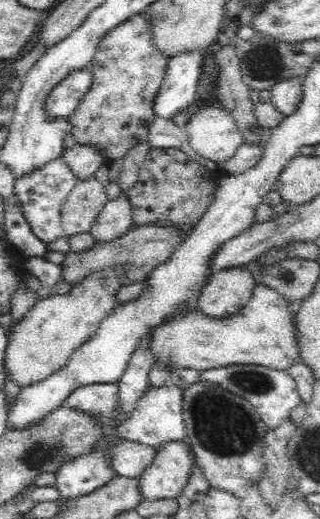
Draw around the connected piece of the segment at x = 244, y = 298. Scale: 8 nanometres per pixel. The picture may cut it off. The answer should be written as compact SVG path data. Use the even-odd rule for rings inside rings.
M241 266L218 271L206 282L197 309L209 320L227 319L243 309L257 285L253 273Z

